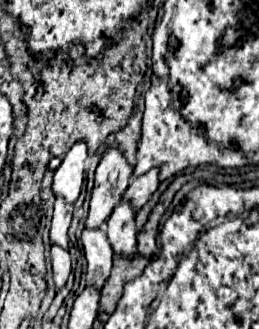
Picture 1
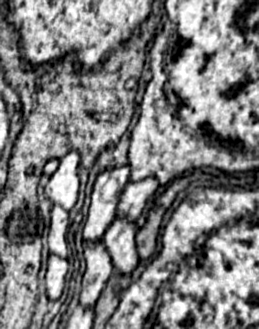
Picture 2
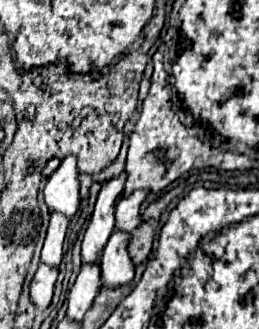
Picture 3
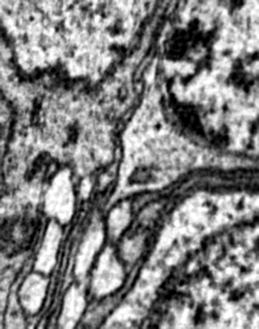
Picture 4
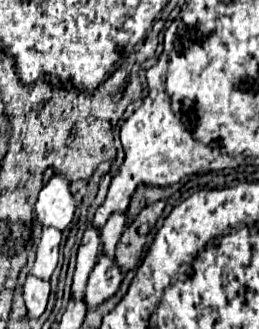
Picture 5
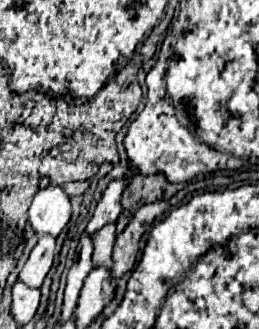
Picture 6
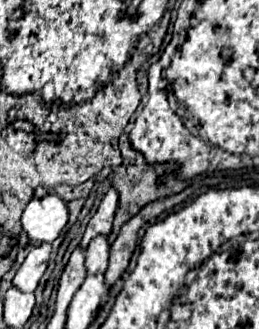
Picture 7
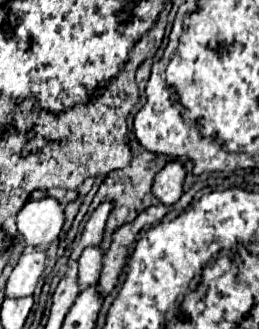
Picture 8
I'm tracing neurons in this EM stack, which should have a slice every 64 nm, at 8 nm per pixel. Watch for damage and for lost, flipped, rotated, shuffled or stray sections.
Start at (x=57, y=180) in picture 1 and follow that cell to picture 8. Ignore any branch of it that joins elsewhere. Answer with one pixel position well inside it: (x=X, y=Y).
(x=40, y=222)

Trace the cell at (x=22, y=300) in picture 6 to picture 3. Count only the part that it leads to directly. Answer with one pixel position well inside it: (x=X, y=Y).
(x=42, y=287)

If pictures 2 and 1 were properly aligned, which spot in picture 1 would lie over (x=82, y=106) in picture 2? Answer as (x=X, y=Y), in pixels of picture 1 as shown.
(x=84, y=105)

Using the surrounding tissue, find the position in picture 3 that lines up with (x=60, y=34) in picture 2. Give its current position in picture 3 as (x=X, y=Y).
(x=58, y=33)

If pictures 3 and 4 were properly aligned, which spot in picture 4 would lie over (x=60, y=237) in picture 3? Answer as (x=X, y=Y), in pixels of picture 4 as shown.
(x=59, y=238)

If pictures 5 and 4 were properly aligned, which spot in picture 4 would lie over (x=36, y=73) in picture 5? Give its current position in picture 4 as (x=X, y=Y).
(x=34, y=74)

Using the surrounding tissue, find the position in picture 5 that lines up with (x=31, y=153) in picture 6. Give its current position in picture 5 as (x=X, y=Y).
(x=35, y=152)

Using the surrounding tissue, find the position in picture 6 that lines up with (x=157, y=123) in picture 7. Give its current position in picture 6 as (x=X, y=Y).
(x=158, y=123)

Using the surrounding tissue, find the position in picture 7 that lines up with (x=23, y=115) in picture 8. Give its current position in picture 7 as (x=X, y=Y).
(x=21, y=113)

